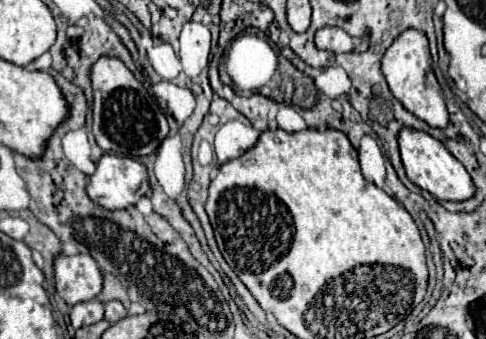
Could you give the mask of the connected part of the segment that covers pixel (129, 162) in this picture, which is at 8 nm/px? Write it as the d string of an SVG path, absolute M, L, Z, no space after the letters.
M104 153L100 157L100 161L96 163L96 171L88 177L88 183L86 183L86 193L88 197L102 205L104 209L126 209L126 207L132 207L136 205L136 201L140 197L144 197L148 193L148 173L146 173L146 167L132 159L132 157L120 157L120 155L114 155L114 153Z

